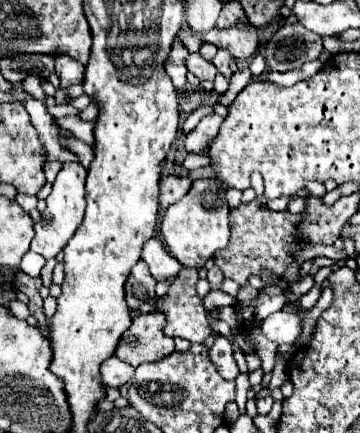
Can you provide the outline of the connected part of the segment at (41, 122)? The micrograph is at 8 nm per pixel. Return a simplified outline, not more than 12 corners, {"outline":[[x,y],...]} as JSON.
{"outline":[[40,99],[22,101],[48,159],[80,161],[58,143],[58,127]]}

